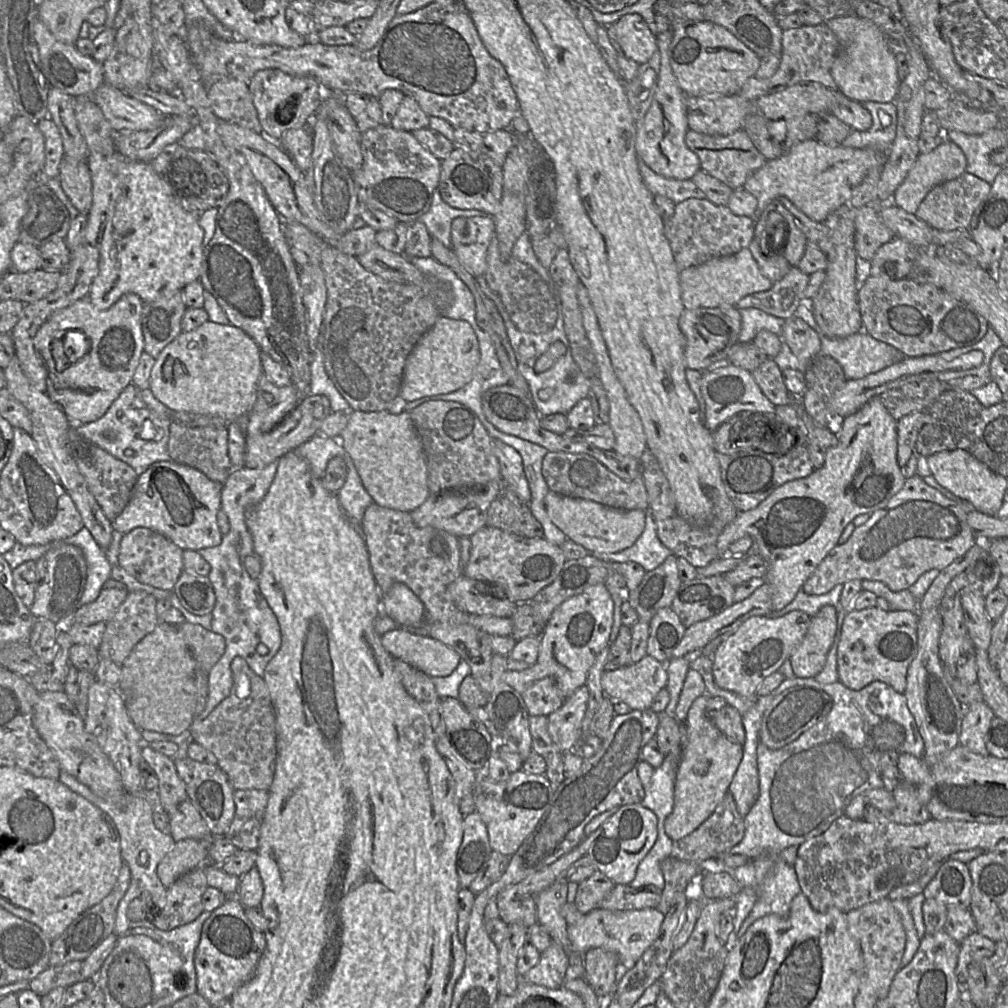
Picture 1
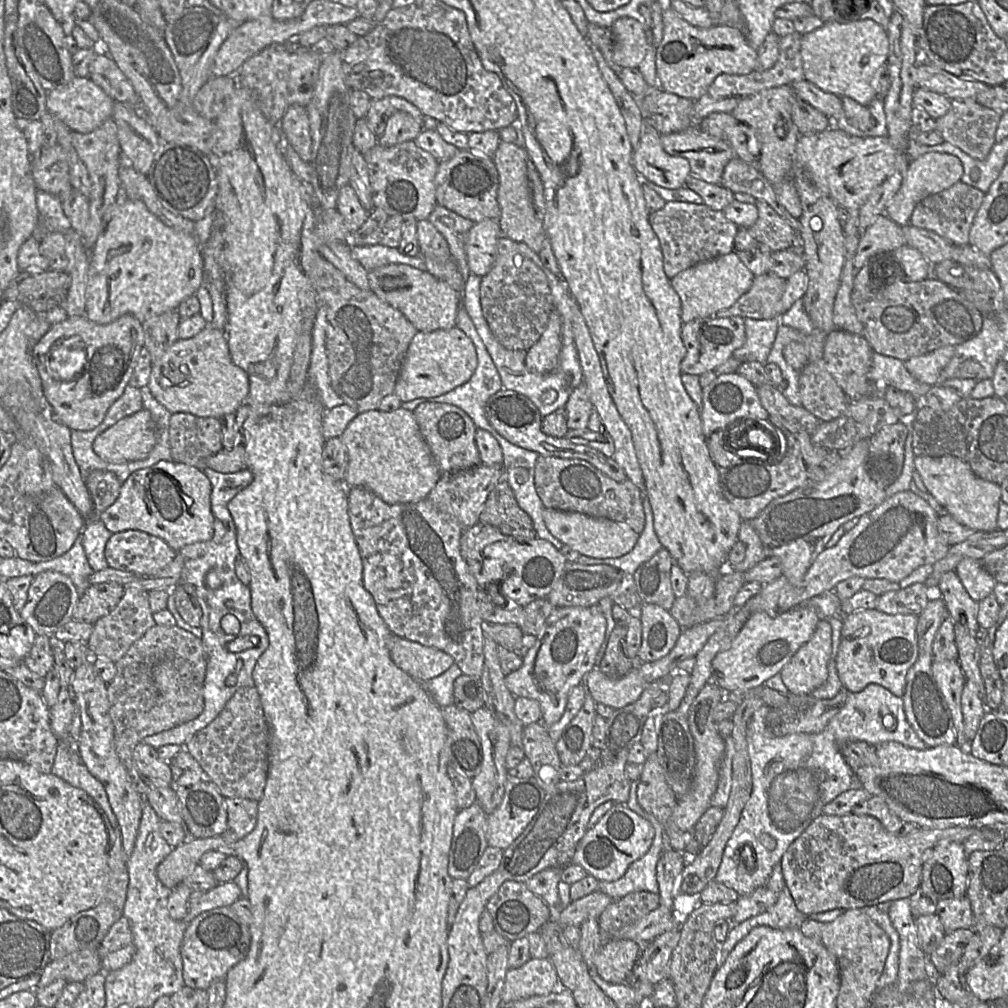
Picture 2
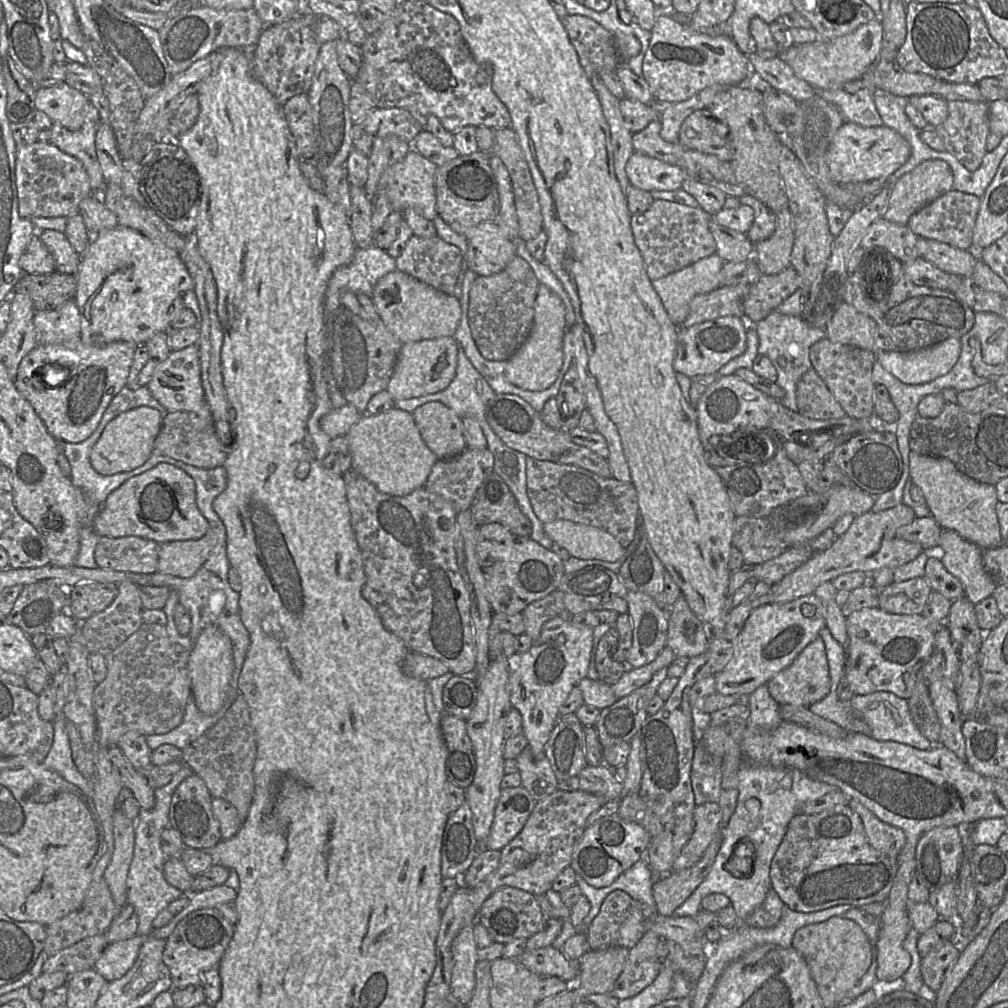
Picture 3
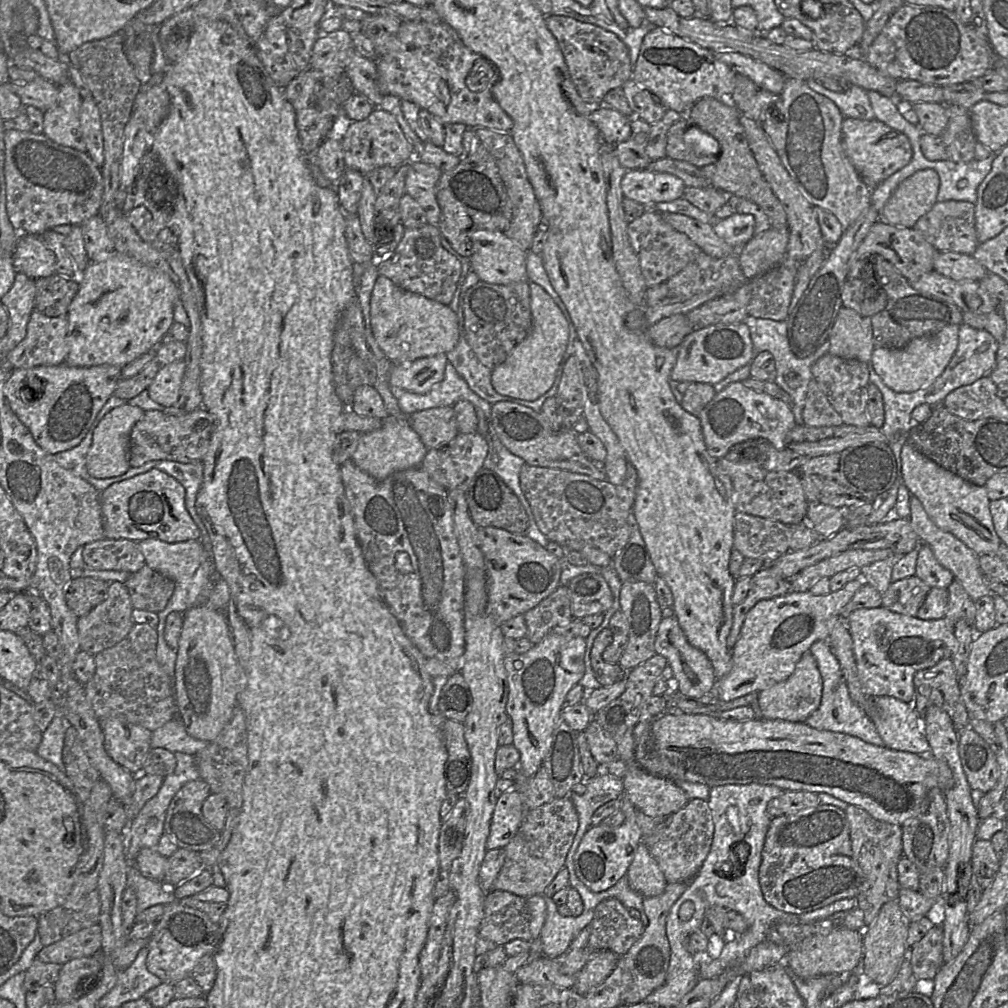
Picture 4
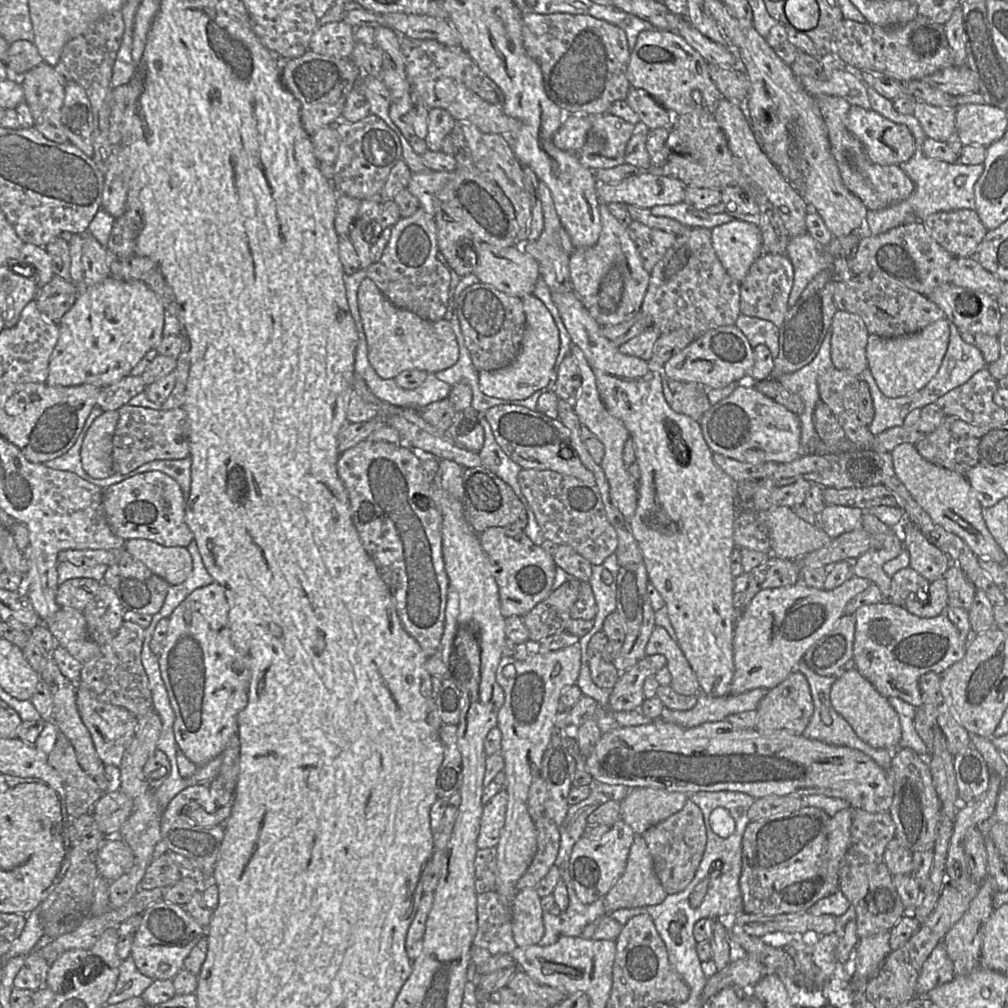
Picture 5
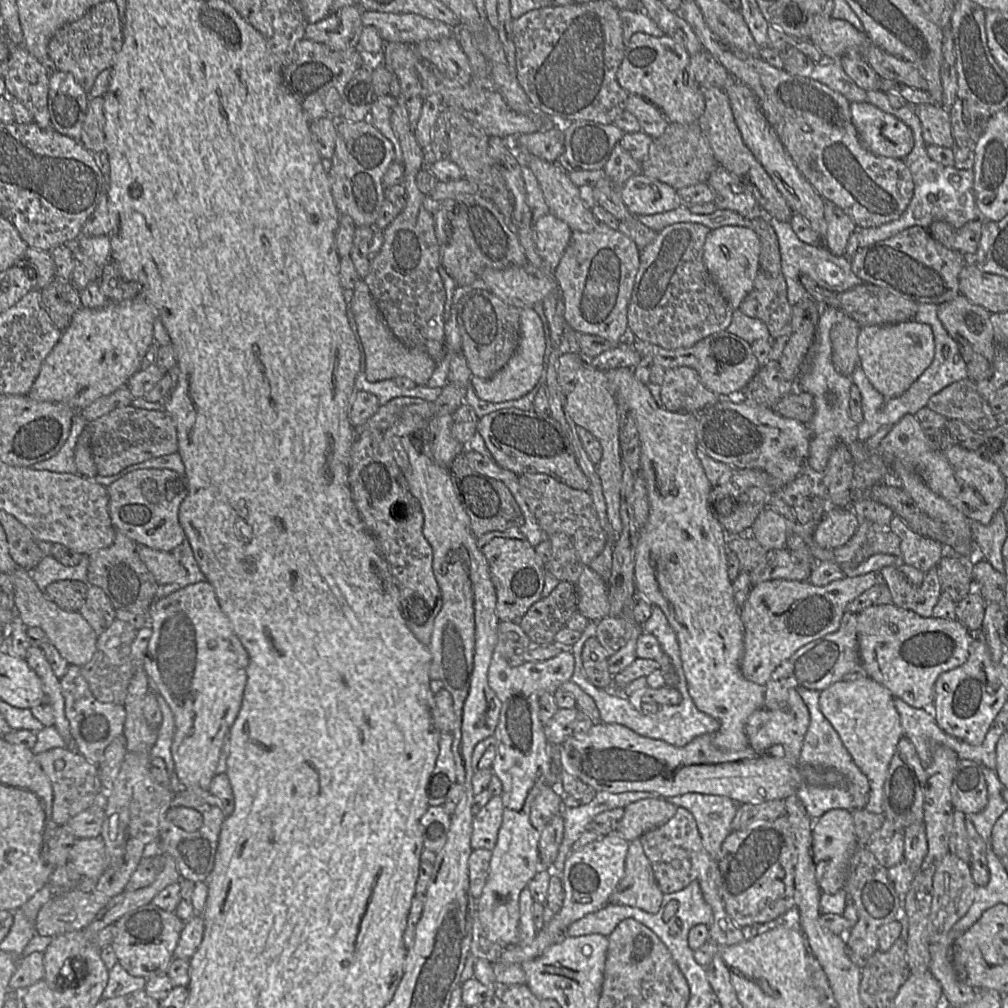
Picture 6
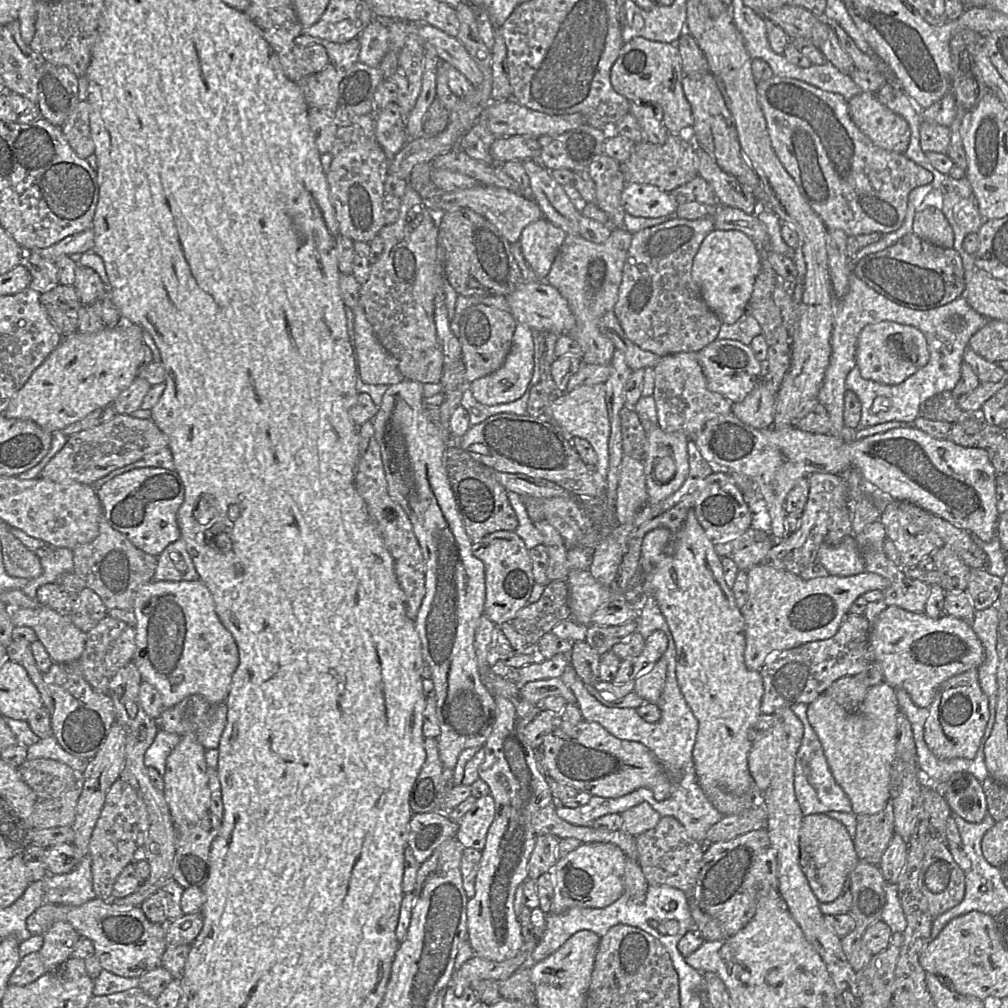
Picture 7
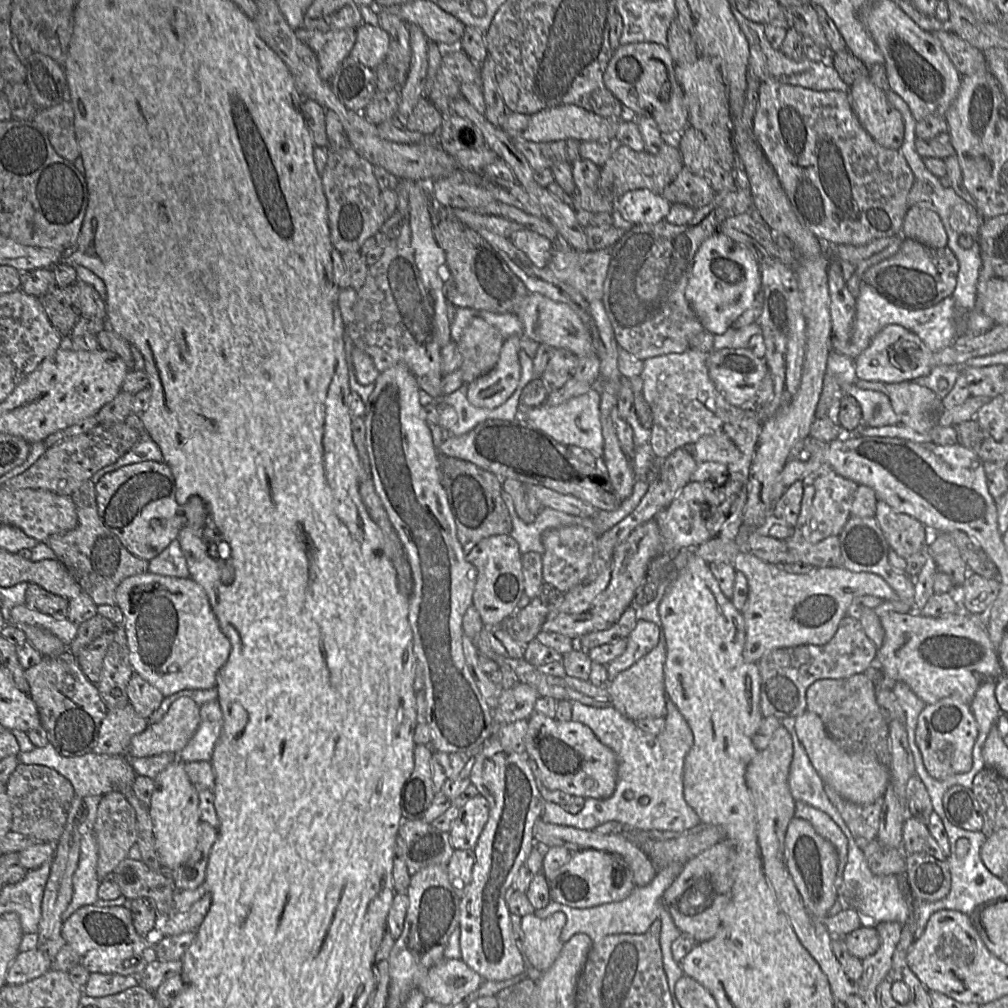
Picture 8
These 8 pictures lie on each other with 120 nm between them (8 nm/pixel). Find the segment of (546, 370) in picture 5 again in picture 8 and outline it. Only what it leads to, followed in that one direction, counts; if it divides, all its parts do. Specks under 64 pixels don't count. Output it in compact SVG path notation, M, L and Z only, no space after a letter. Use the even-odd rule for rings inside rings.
M519 336L505 340L494 368L467 384L467 400L471 405L494 409L512 396L521 377L520 350Z

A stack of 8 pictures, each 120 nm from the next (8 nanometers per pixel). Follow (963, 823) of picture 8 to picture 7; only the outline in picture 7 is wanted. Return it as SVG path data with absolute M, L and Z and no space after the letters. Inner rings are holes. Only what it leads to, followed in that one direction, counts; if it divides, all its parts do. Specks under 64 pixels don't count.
M956 772L945 785L943 798L953 816L969 823L980 823L987 814L987 803L981 783L968 772Z

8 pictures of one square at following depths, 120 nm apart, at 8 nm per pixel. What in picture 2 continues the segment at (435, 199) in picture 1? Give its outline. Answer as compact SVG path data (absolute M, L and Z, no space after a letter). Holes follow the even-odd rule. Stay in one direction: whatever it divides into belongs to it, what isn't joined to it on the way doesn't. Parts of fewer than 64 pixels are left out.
M439 204L435 205L427 220L445 238L452 258L458 265L462 281L465 285L465 282L470 275L465 252L465 238L474 222Z

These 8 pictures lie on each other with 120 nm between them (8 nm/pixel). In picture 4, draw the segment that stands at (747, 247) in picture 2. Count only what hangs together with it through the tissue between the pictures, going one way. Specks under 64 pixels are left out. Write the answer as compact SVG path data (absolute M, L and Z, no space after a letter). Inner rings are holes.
M662 213L661 215L673 229L687 235L702 252L713 258L723 258L737 252L714 232L712 224L702 223L683 214Z

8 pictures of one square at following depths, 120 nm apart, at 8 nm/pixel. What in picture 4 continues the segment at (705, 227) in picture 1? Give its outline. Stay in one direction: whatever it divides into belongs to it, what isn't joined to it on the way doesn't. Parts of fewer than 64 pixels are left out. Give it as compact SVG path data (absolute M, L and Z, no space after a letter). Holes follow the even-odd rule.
M647 208L640 217L627 225L631 245L639 258L641 271L648 287L666 282L702 252L687 235L667 224L661 214L653 208Z

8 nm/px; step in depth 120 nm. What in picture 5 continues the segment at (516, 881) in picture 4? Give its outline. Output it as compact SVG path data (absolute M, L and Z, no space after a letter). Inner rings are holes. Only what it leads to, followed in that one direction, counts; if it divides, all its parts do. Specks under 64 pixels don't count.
M546 815L535 821L537 852L523 876L516 884L517 892L535 888L554 865L560 847L559 826Z

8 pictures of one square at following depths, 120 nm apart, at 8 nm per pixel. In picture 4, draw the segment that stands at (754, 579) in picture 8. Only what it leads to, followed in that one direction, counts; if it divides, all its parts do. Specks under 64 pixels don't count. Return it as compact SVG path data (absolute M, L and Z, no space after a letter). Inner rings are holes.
M856 579L825 595L814 595L810 591L790 592L758 601L746 614L732 649L732 668L724 678L717 681L715 695L722 701L732 701L750 693L759 693L770 685L786 680L814 642L828 641L828 621L840 616L842 608L863 583L862 579Z

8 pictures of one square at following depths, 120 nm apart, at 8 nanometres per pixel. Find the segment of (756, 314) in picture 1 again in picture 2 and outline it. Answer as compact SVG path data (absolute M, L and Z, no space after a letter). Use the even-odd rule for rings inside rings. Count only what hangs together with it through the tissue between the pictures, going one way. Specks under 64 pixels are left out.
M745 318L745 341L736 349L732 357L746 361L767 363L767 357L776 337L777 329L781 324L779 318L752 319Z

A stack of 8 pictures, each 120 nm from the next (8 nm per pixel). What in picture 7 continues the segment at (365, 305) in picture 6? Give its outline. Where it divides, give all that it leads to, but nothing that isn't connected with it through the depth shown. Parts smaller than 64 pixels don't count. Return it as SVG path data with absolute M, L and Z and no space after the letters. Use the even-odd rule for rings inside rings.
M356 305L352 312L356 377L359 374L370 385L393 385L404 380L397 360L378 341L364 309Z

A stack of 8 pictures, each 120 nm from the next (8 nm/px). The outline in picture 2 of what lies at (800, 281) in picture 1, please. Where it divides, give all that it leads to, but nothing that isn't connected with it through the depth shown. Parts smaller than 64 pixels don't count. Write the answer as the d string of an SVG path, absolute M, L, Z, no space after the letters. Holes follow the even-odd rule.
M773 274L756 276L750 289L732 306L717 312L718 318L739 316L752 319L779 318L780 300L784 293L786 279Z

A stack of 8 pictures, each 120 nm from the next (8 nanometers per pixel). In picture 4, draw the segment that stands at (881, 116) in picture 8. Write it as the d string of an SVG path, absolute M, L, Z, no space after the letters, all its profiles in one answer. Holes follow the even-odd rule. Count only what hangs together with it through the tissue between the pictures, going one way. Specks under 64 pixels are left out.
M844 118L842 138L847 157L869 188L878 186L912 159L913 150L908 137L877 119Z

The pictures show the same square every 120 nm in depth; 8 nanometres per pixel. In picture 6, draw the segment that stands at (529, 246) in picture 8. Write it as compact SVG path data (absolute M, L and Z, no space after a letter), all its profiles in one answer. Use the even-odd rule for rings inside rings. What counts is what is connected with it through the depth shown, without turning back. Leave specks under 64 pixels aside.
M548 213L538 219L534 225L534 234L544 269L552 270L553 273L569 244L572 229L566 222Z

